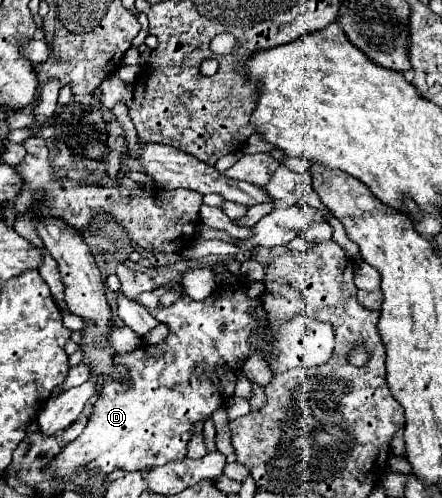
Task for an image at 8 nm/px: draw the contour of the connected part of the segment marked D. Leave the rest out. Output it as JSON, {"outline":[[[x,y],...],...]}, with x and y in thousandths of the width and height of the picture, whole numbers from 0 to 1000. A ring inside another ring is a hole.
{"outline":[[[568,566],[536,570],[536,574],[491,574],[477,594],[468,594],[455,606],[441,606],[419,590],[419,598],[400,598],[391,614],[373,618],[364,614],[364,590],[373,590],[373,574],[360,574],[342,586],[328,586],[310,598],[342,635],[351,635],[364,651],[382,655],[382,675],[369,683],[369,691],[351,695],[324,695],[283,711],[265,711],[260,727],[278,731],[296,747],[292,771],[269,771],[242,763],[224,787],[219,807],[210,811],[210,831],[183,867],[183,876],[138,900],[138,908],[120,920],[115,936],[102,936],[102,948],[115,960],[156,964],[165,948],[183,944],[219,944],[229,952],[251,952],[256,944],[333,944],[346,936],[364,936],[387,924],[410,924],[423,912],[423,888],[437,876],[437,855],[446,847],[464,847],[477,839],[477,831],[514,811],[514,803],[532,787],[536,747],[545,743],[550,727],[581,707],[595,711],[595,723],[613,735],[622,751],[640,751],[672,735],[722,735],[735,731],[753,707],[753,655],[744,647],[717,647],[699,635],[672,635],[645,651],[636,651],[631,667],[613,683],[613,643],[609,631],[600,631],[600,618],[590,614],[590,598],[563,598],[559,578]],[[595,659],[595,675],[577,675]],[[609,695],[627,703],[622,715],[609,715]]]}

